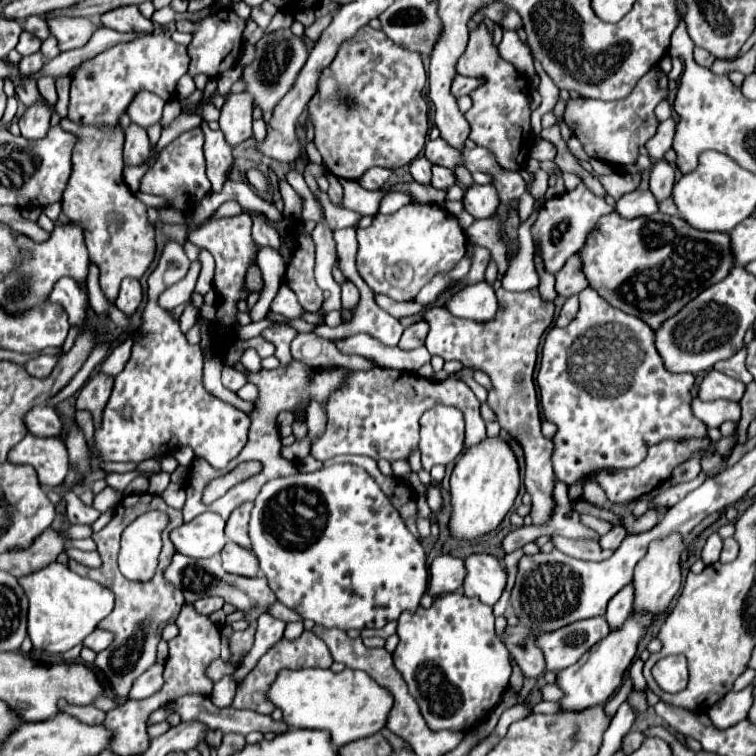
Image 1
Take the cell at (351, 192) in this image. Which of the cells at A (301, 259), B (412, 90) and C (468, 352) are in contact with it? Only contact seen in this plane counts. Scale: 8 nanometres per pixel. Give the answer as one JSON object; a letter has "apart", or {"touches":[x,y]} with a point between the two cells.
{"A":"apart","B":{"touches":[348,179]},"C":"apart"}

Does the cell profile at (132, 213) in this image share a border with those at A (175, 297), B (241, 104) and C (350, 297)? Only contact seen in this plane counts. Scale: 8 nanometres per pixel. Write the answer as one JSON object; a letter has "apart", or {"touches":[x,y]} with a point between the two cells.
{"A":"apart","B":"apart","C":"apart"}

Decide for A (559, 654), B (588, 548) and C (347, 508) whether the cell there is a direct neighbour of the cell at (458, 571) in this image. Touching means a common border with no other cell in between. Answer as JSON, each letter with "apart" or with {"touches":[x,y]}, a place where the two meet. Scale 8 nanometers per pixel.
{"A":"apart","B":"apart","C":{"touches":[428,580]}}

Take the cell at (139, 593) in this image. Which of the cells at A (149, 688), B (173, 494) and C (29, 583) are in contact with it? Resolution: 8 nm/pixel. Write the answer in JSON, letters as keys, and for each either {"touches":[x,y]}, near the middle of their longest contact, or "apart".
{"A":{"touches":[137,677]},"B":{"touches":[169,504]},"C":{"touches":[97,583]}}

